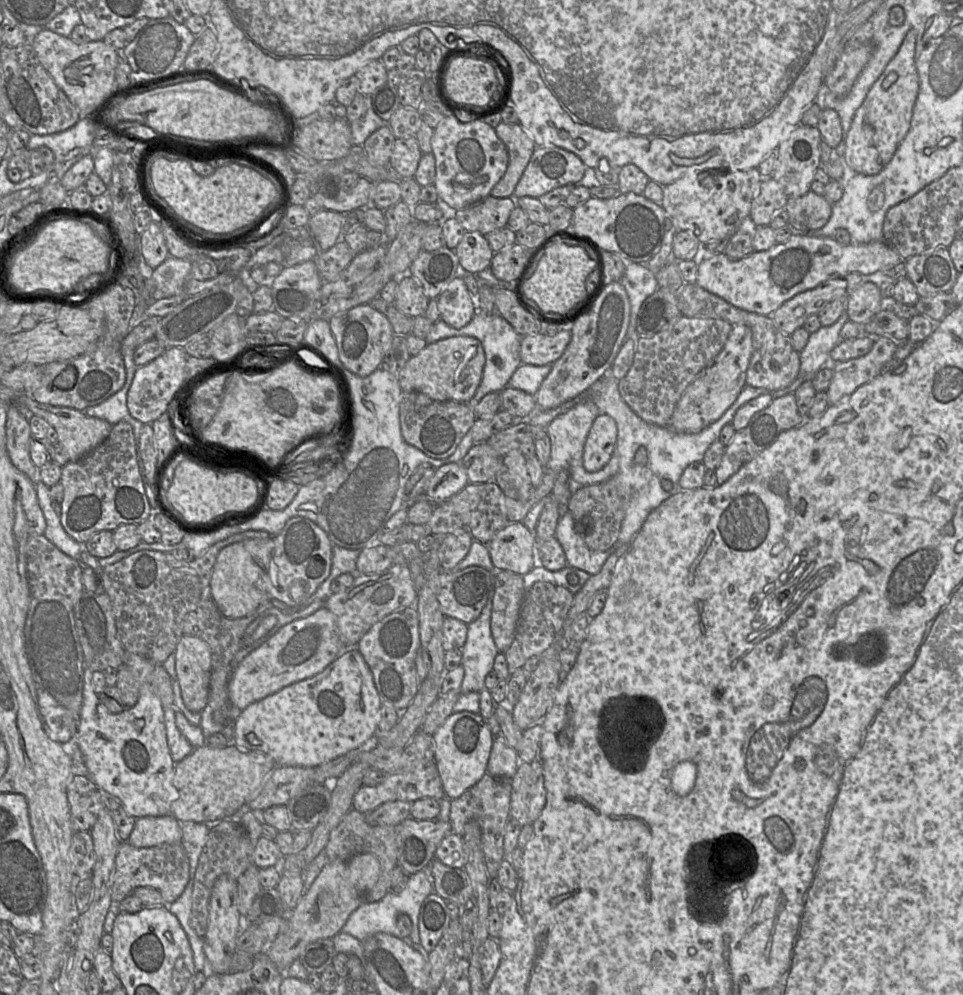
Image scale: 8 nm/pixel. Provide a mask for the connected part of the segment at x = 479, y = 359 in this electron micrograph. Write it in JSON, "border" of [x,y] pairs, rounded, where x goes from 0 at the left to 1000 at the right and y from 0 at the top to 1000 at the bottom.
{"border":[[[472,338],[445,345],[433,357],[427,358],[413,376],[413,384],[418,394],[435,393],[450,402],[487,404],[501,381],[504,355],[497,342],[487,338]]]}

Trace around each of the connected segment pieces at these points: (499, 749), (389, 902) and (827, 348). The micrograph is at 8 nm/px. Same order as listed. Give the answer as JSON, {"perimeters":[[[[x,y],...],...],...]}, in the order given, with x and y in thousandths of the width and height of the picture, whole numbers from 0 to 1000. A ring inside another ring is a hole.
{"perimeters":[[[[515,739],[506,769],[506,777],[522,783],[532,783],[540,768],[538,756],[522,739]]],[[[439,874],[426,878],[423,890],[414,898],[403,896],[396,905],[390,907],[376,907],[375,910],[362,921],[359,928],[355,932],[354,937],[358,937],[371,943],[374,946],[381,944],[393,937],[399,937],[410,942],[421,945],[421,947],[437,957],[441,962],[444,958],[436,950],[436,941],[434,935],[434,923],[437,910],[441,903],[451,896],[449,890],[442,883]],[[414,919],[422,919],[428,927],[428,936],[425,942],[417,943],[414,934],[411,931],[411,922]]],[[[877,307],[877,313],[866,326],[853,328],[852,331],[840,337],[837,348],[830,354],[830,376],[835,383],[843,382],[854,369],[862,367],[862,355],[872,344],[872,333],[881,322]]]]}

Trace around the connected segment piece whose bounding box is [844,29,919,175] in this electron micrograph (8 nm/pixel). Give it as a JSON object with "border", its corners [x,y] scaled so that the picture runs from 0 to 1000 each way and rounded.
{"border":[[[945,29],[931,54],[921,64],[887,115],[879,140],[876,162],[891,175],[910,176],[916,172],[945,130],[954,92],[954,75],[950,64],[951,38],[951,31]]]}

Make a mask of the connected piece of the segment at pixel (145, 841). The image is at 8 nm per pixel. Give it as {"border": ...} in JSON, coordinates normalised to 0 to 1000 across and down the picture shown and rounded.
{"border":[[[173,818],[141,822],[131,846],[141,852],[153,852],[166,848],[188,848],[188,845],[188,827],[178,818]]]}

